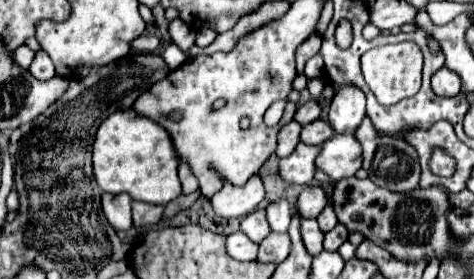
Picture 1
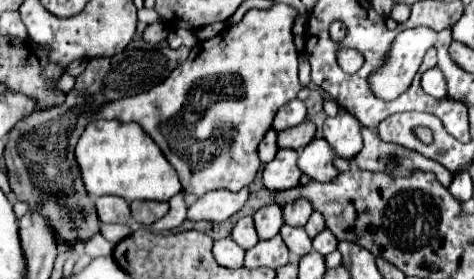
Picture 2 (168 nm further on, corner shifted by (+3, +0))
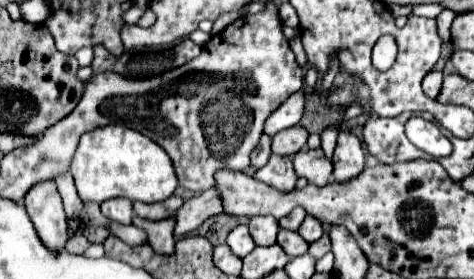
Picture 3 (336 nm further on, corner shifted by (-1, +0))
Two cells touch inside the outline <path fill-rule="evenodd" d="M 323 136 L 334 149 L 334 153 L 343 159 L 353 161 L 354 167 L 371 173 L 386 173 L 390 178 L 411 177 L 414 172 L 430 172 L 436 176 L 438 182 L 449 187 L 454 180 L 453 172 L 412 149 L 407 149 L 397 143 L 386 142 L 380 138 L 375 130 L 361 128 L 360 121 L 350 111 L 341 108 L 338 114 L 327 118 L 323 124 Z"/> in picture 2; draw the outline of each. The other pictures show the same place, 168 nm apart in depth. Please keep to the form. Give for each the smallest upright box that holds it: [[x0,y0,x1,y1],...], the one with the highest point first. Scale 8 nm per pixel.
[[323,108,362,161],[352,128,454,187]]

